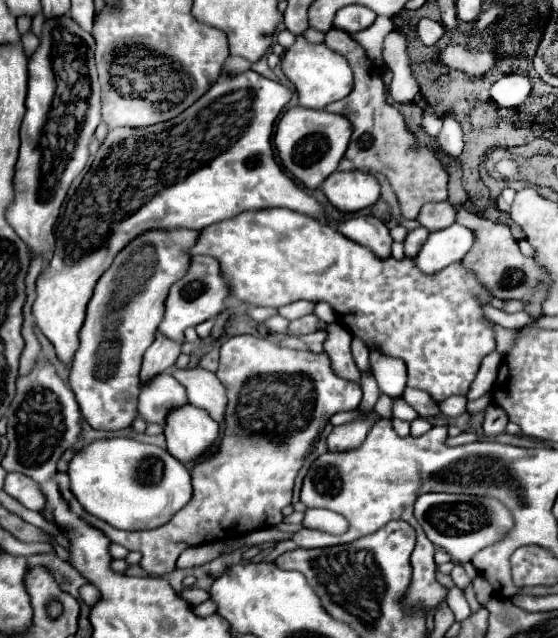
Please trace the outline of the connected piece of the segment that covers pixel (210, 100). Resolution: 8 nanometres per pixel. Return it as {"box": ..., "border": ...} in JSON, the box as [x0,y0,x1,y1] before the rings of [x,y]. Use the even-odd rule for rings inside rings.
{"box":[32,70,324,362],"border":[[[246,70],[242,74],[224,72],[198,102],[174,120],[146,128],[114,128],[108,132],[104,144],[94,156],[90,172],[86,172],[82,184],[66,204],[64,216],[58,224],[54,258],[36,280],[38,298],[32,306],[32,314],[42,334],[54,344],[56,356],[62,362],[72,362],[78,348],[78,332],[84,322],[86,304],[92,298],[98,278],[112,264],[114,256],[138,234],[144,234],[146,230],[170,228],[202,230],[244,210],[272,206],[290,208],[294,212],[324,220],[322,206],[306,194],[306,190],[298,188],[274,160],[274,150],[270,144],[272,126],[290,98],[292,92],[286,86],[268,80],[254,70]]]}

